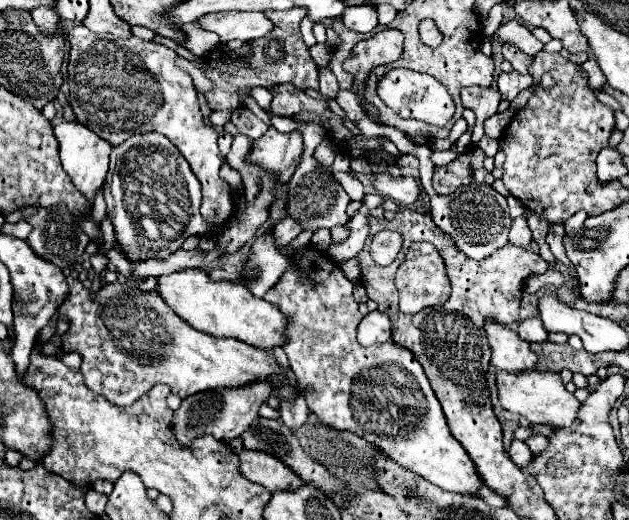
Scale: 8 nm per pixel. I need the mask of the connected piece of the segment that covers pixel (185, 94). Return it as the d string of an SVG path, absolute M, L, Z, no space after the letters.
M83 24L67 30L67 36L69 36L69 44L71 44L69 66L67 66L69 68L69 86L71 86L69 104L75 112L77 122L85 124L97 136L101 136L103 140L107 140L113 146L119 146L129 136L139 134L139 132L155 130L155 132L165 134L171 140L171 144L183 154L183 158L189 162L193 174L201 182L201 192L203 192L201 214L215 230L219 226L223 226L229 220L229 216L233 214L233 190L219 176L221 154L217 148L217 132L203 122L197 90L193 86L191 76L175 64L177 54L161 44L141 40L135 36L131 36L131 38L117 38L117 36L97 38L97 34L91 32L89 28L85 28Z

